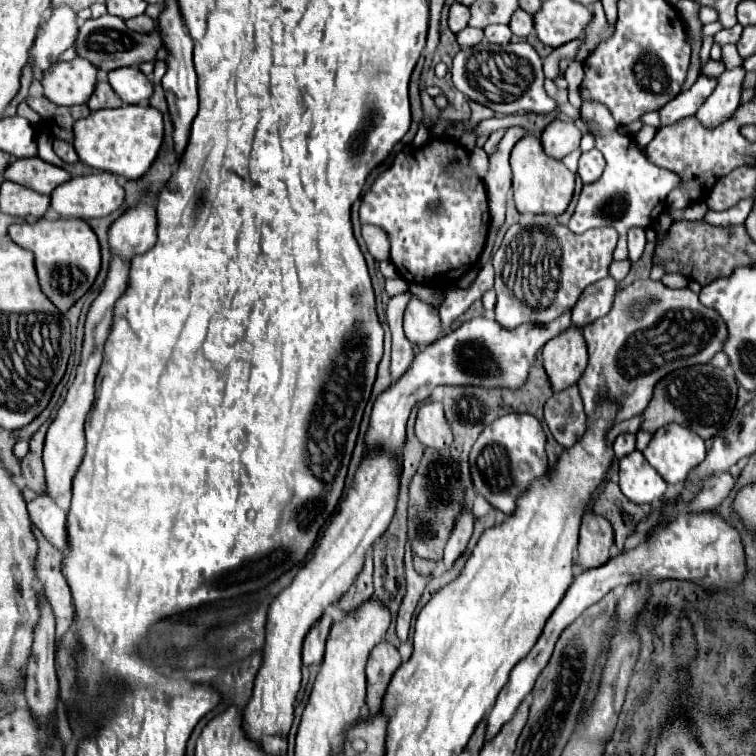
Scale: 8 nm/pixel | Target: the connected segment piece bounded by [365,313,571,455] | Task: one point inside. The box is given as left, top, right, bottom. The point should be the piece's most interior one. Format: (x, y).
(481, 352)

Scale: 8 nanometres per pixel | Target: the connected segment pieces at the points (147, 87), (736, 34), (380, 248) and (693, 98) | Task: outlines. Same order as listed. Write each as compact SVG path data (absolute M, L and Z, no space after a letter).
M121 67L109 73L109 85L123 103L141 103L153 95L153 83L137 67Z
M737 23L735 27L731 27L731 29L723 29L723 31L719 31L719 33L715 35L715 43L719 43L719 45L737 43L739 37L741 37L741 31L743 31L743 27L741 27L739 23Z
M363 225L363 239L375 261L389 259L389 239L387 233L375 225Z
M699 75L699 79L689 91L679 93L673 101L669 101L669 105L661 109L661 127L671 125L673 123L671 119L683 119L695 115L697 109L703 105L705 97L709 97L709 93L713 93L715 87L717 87L717 79Z

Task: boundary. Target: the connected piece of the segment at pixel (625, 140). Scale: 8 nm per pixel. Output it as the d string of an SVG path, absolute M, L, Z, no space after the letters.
M583 101L581 105L581 115L583 119L591 119L599 123L599 135L597 135L597 149L603 153L607 167L601 175L601 179L597 179L595 183L583 185L579 199L577 199L577 207L575 213L569 219L569 229L575 233L583 233L587 229L593 227L613 227L619 233L619 241L617 241L617 249L613 253L613 259L627 259L627 231L631 227L650 227L655 223L657 217L665 211L667 193L671 189L675 189L679 185L679 177L667 169L661 169L657 165L653 165L647 155L645 155L645 147L641 147L631 135L619 135L615 129L615 121L613 115L609 113L609 109L605 109L605 105L601 105L599 101Z

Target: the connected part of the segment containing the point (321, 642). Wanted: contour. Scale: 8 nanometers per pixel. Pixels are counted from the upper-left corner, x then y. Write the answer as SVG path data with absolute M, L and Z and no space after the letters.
M323 615L313 629L309 631L309 635L305 637L303 643L303 665L317 665L323 661L323 653L325 653L325 641L329 635L333 619L329 615Z

